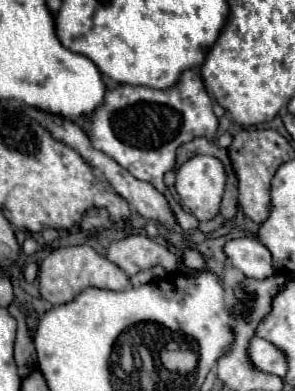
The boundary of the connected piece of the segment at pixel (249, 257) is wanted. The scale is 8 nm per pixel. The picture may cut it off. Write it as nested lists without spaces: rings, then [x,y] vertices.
[[[233,239],[225,245],[225,253],[245,277],[267,279],[277,275],[277,269],[271,263],[271,253],[259,239]]]

